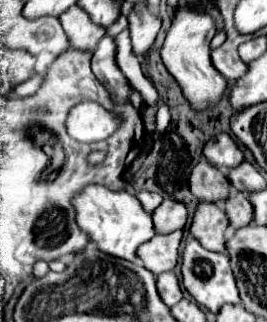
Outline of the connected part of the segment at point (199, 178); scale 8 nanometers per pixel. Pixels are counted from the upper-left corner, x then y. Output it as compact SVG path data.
M200 160L190 174L190 190L206 202L224 202L230 194L228 178L206 160Z

